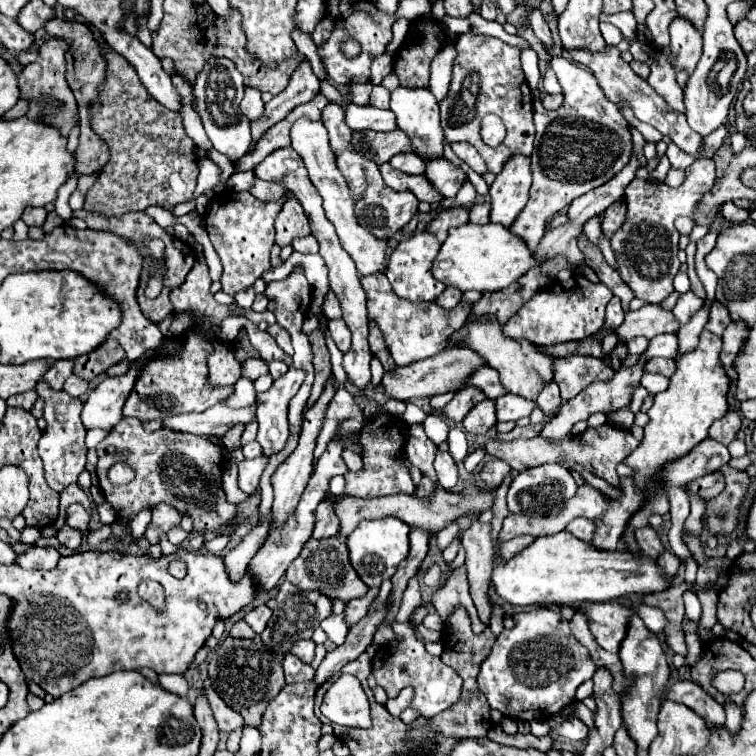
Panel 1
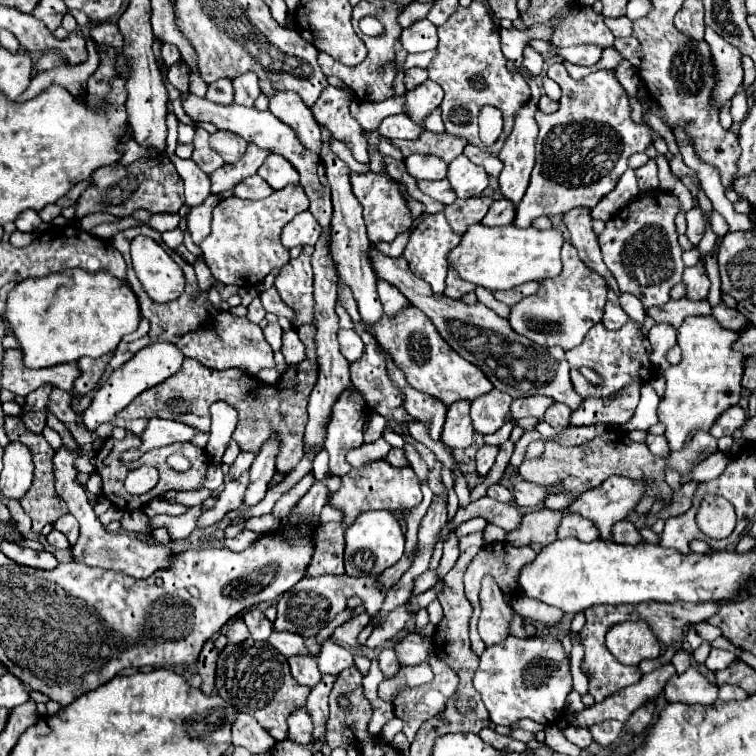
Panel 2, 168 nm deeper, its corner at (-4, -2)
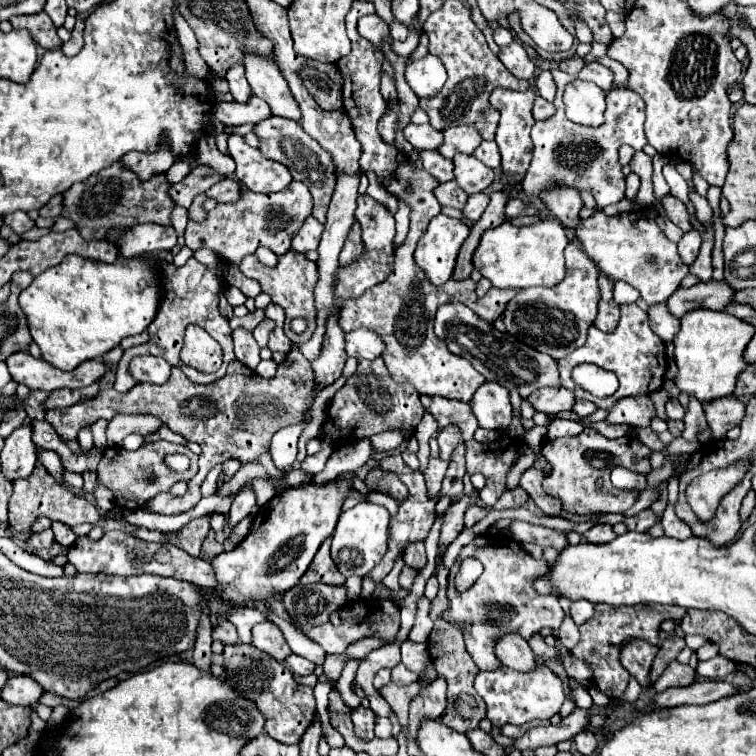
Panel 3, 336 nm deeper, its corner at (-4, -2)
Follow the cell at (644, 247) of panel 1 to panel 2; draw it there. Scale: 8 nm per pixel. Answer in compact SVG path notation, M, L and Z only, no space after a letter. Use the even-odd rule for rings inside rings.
M647 192L629 204L623 210L623 216L609 220L599 236L603 262L615 276L619 288L637 296L645 308L669 302L671 288L681 282L685 266L675 230L675 216L679 210L681 202L677 196L669 192Z

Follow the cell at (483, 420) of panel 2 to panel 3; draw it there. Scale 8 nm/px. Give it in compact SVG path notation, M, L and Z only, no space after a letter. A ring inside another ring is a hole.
M497 382L481 384L473 394L471 408L479 420L479 426L487 430L505 430L513 418L509 392Z

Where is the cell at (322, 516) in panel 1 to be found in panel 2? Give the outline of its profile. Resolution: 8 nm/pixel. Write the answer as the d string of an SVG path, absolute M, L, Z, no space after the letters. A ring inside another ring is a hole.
M369 462L359 470L351 470L341 478L339 492L329 496L329 504L339 508L343 512L343 528L353 524L353 520L367 510L403 510L403 508L415 508L423 500L419 480L413 470L399 470L393 468L387 462Z

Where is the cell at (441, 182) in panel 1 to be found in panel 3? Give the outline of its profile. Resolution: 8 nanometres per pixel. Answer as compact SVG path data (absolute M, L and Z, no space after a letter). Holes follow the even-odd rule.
M457 154L453 156L455 162L455 180L467 194L483 192L493 182L493 170L479 162L475 156Z

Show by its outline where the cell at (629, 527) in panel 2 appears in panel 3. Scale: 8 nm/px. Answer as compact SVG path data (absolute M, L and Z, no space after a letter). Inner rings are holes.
M595 524L595 526L589 528L587 532L583 532L581 538L583 538L585 542L605 544L605 542L611 542L611 540L615 538L615 532L613 532L611 526L607 526L607 524Z

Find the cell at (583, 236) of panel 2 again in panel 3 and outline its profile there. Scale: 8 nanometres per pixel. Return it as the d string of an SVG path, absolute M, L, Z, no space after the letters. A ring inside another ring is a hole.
M565 186L547 188L545 192L541 192L541 200L563 226L575 228L581 222L579 210L583 208L583 202L575 188L565 188Z

